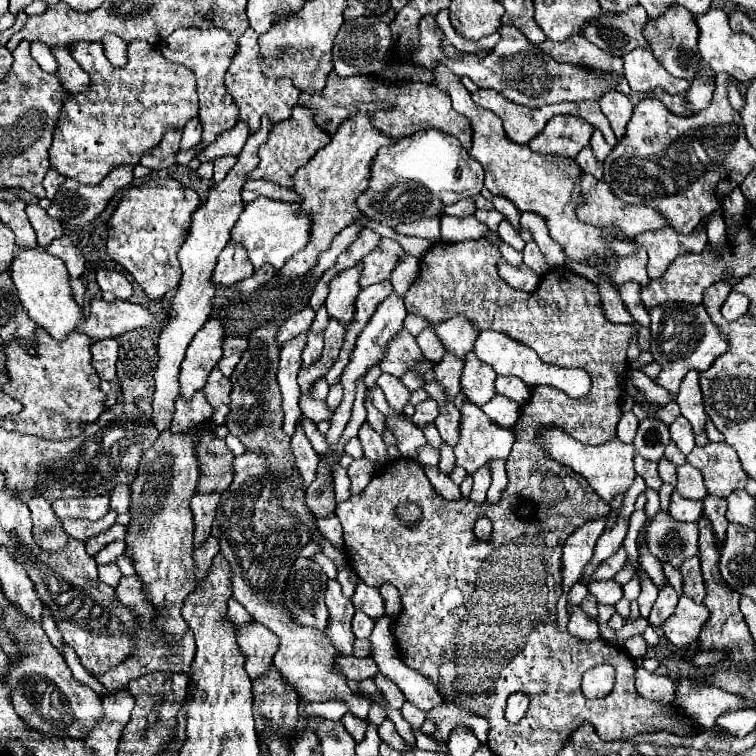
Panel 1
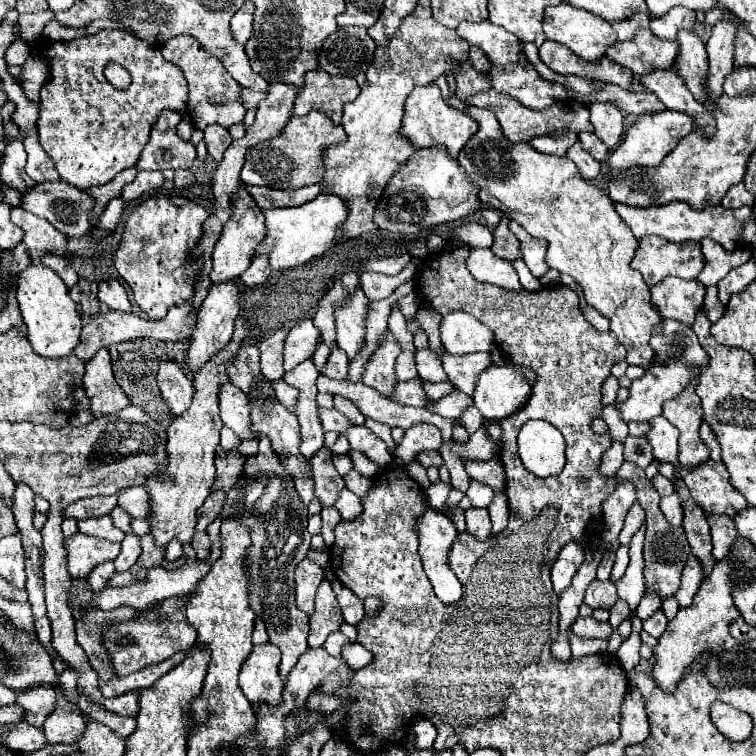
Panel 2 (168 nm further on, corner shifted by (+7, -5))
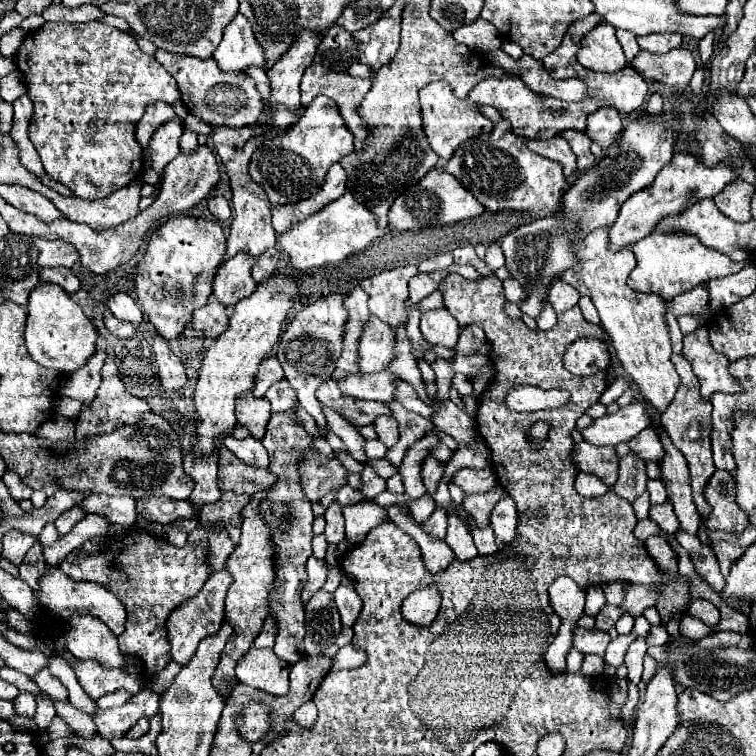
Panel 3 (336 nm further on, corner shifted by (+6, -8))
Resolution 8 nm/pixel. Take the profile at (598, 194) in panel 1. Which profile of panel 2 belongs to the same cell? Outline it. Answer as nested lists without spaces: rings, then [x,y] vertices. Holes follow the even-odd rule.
[[[674,201],[668,205],[660,205],[660,207],[628,207],[622,203],[614,203],[616,213],[622,217],[622,221],[632,229],[636,239],[642,239],[646,235],[658,235],[664,237],[668,241],[674,243],[682,243],[682,241],[702,241],[704,237],[710,237],[714,241],[718,241],[728,253],[732,253],[736,249],[736,245],[740,243],[740,227],[746,219],[754,219],[752,207],[740,207],[740,209],[724,209],[724,207],[704,207],[702,211],[692,209],[688,203],[682,201]]]

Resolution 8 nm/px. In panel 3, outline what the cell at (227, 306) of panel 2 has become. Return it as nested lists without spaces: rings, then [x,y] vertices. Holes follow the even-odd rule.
[[[237,254],[219,266],[213,282],[213,296],[227,308],[235,306],[241,298],[255,290],[257,284],[251,278],[253,262],[257,262],[257,258],[245,258],[245,254]]]

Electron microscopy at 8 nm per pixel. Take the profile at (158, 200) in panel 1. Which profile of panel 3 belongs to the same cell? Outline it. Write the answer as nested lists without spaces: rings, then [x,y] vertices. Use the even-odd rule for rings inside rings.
[[[191,216],[169,218],[149,238],[147,252],[139,264],[135,278],[137,300],[141,310],[167,340],[183,336],[183,330],[193,320],[193,310],[207,304],[211,284],[225,256],[225,234],[217,222]]]

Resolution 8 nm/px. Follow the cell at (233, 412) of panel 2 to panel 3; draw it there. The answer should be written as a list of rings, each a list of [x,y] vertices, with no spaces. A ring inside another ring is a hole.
[[[253,392],[249,396],[237,398],[237,420],[241,426],[247,426],[253,438],[261,440],[265,436],[265,426],[271,418],[271,406],[267,398],[255,398]]]

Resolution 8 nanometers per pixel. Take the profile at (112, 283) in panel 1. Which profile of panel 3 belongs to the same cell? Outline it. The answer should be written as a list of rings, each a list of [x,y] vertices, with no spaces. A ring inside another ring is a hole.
[[[123,292],[111,296],[107,300],[107,306],[123,322],[129,322],[129,324],[135,324],[135,326],[139,326],[143,322],[143,312],[141,312],[139,304],[131,296],[127,296]]]

